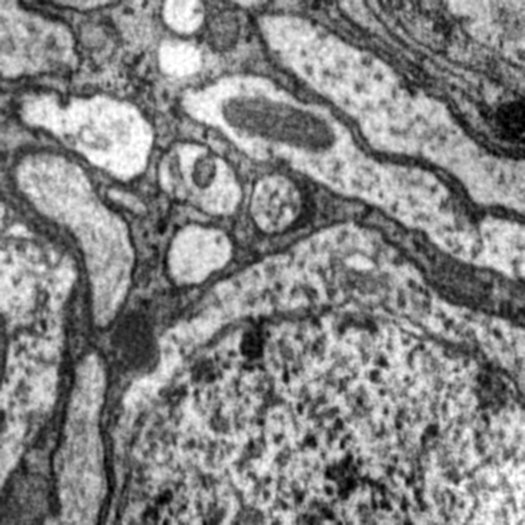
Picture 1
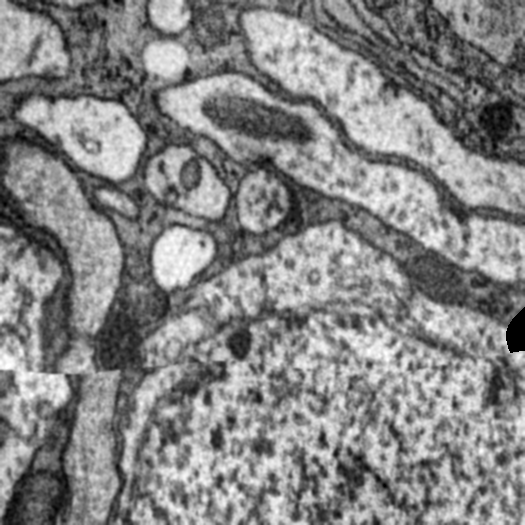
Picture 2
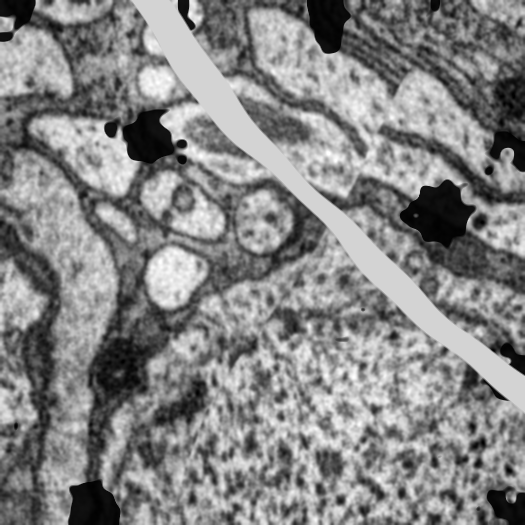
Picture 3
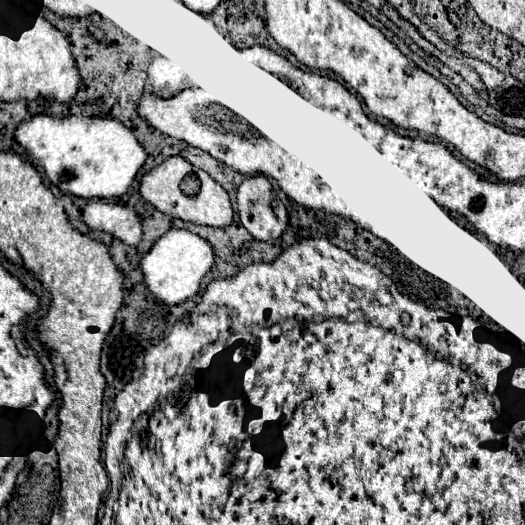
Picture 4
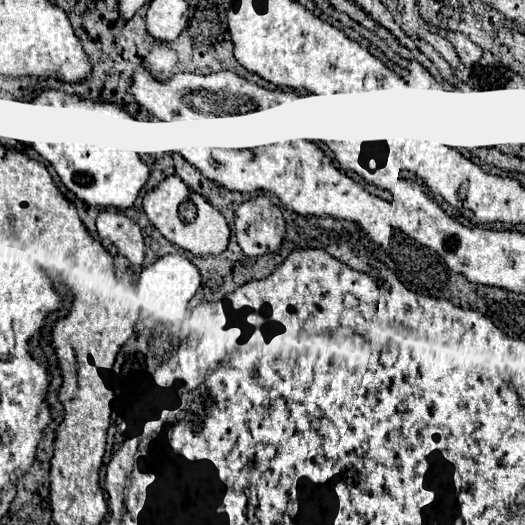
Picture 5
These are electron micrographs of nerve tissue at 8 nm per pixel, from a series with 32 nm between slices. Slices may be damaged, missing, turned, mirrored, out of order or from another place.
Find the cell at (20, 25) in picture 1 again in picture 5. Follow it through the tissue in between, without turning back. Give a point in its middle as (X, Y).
(11, 32)

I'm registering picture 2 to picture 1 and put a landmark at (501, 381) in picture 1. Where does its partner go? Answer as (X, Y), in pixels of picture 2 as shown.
(513, 380)

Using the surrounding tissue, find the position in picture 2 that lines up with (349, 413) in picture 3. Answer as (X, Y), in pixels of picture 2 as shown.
(373, 413)

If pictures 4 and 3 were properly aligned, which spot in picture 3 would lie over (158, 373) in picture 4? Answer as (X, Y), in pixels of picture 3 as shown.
(157, 382)

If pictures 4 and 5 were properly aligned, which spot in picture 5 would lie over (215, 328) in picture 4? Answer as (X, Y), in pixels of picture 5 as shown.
(221, 348)

